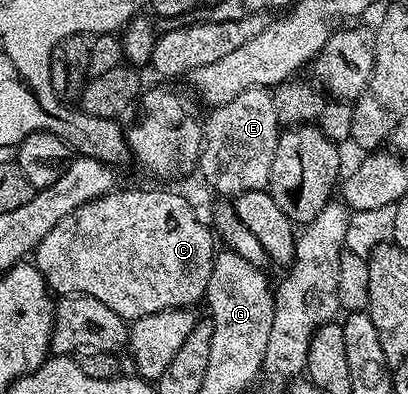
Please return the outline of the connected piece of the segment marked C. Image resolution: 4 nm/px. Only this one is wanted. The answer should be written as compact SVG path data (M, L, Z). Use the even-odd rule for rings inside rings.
M112 189L106 195L102 195L96 199L90 199L85 205L73 209L73 213L61 217L61 221L57 221L57 225L53 225L53 229L49 229L49 233L45 233L45 237L39 242L39 246L33 252L33 262L43 275L43 280L46 281L48 288L59 297L64 295L97 297L97 301L101 301L101 305L109 305L109 309L113 309L113 313L117 313L122 319L128 321L140 319L149 313L172 311L178 307L194 308L196 306L194 303L198 299L200 302L206 296L207 286L209 285L209 273L211 272L211 266L217 254L217 239L213 234L212 228L206 222L203 224L199 220L198 213L191 208L190 201L185 196L178 195L175 191L119 190Z

